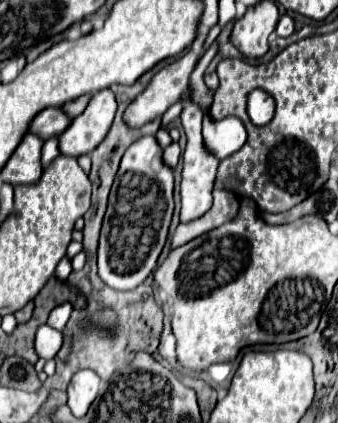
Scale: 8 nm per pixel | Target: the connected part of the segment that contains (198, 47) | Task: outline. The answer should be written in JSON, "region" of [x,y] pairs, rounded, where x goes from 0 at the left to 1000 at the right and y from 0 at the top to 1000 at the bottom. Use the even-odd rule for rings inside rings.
{"region":[[[589,76],[583,90],[577,90],[577,99],[565,104],[565,113],[547,123],[547,132],[536,132],[536,137],[518,142],[518,147],[506,147],[506,151],[488,156],[482,165],[470,165],[470,170],[453,180],[453,189],[441,194],[441,203],[370,255],[370,265],[364,265],[364,288],[370,288],[382,303],[417,303],[423,293],[459,284],[464,274],[482,274],[482,270],[494,265],[494,255],[530,236],[530,227],[553,213],[553,203],[559,203],[559,180],[565,180],[565,170],[571,170],[571,161],[577,161],[577,151],[583,151],[583,142],[589,142],[589,132],[595,132],[595,123],[601,123],[601,95],[607,95],[607,85],[612,85],[612,76]]]}

